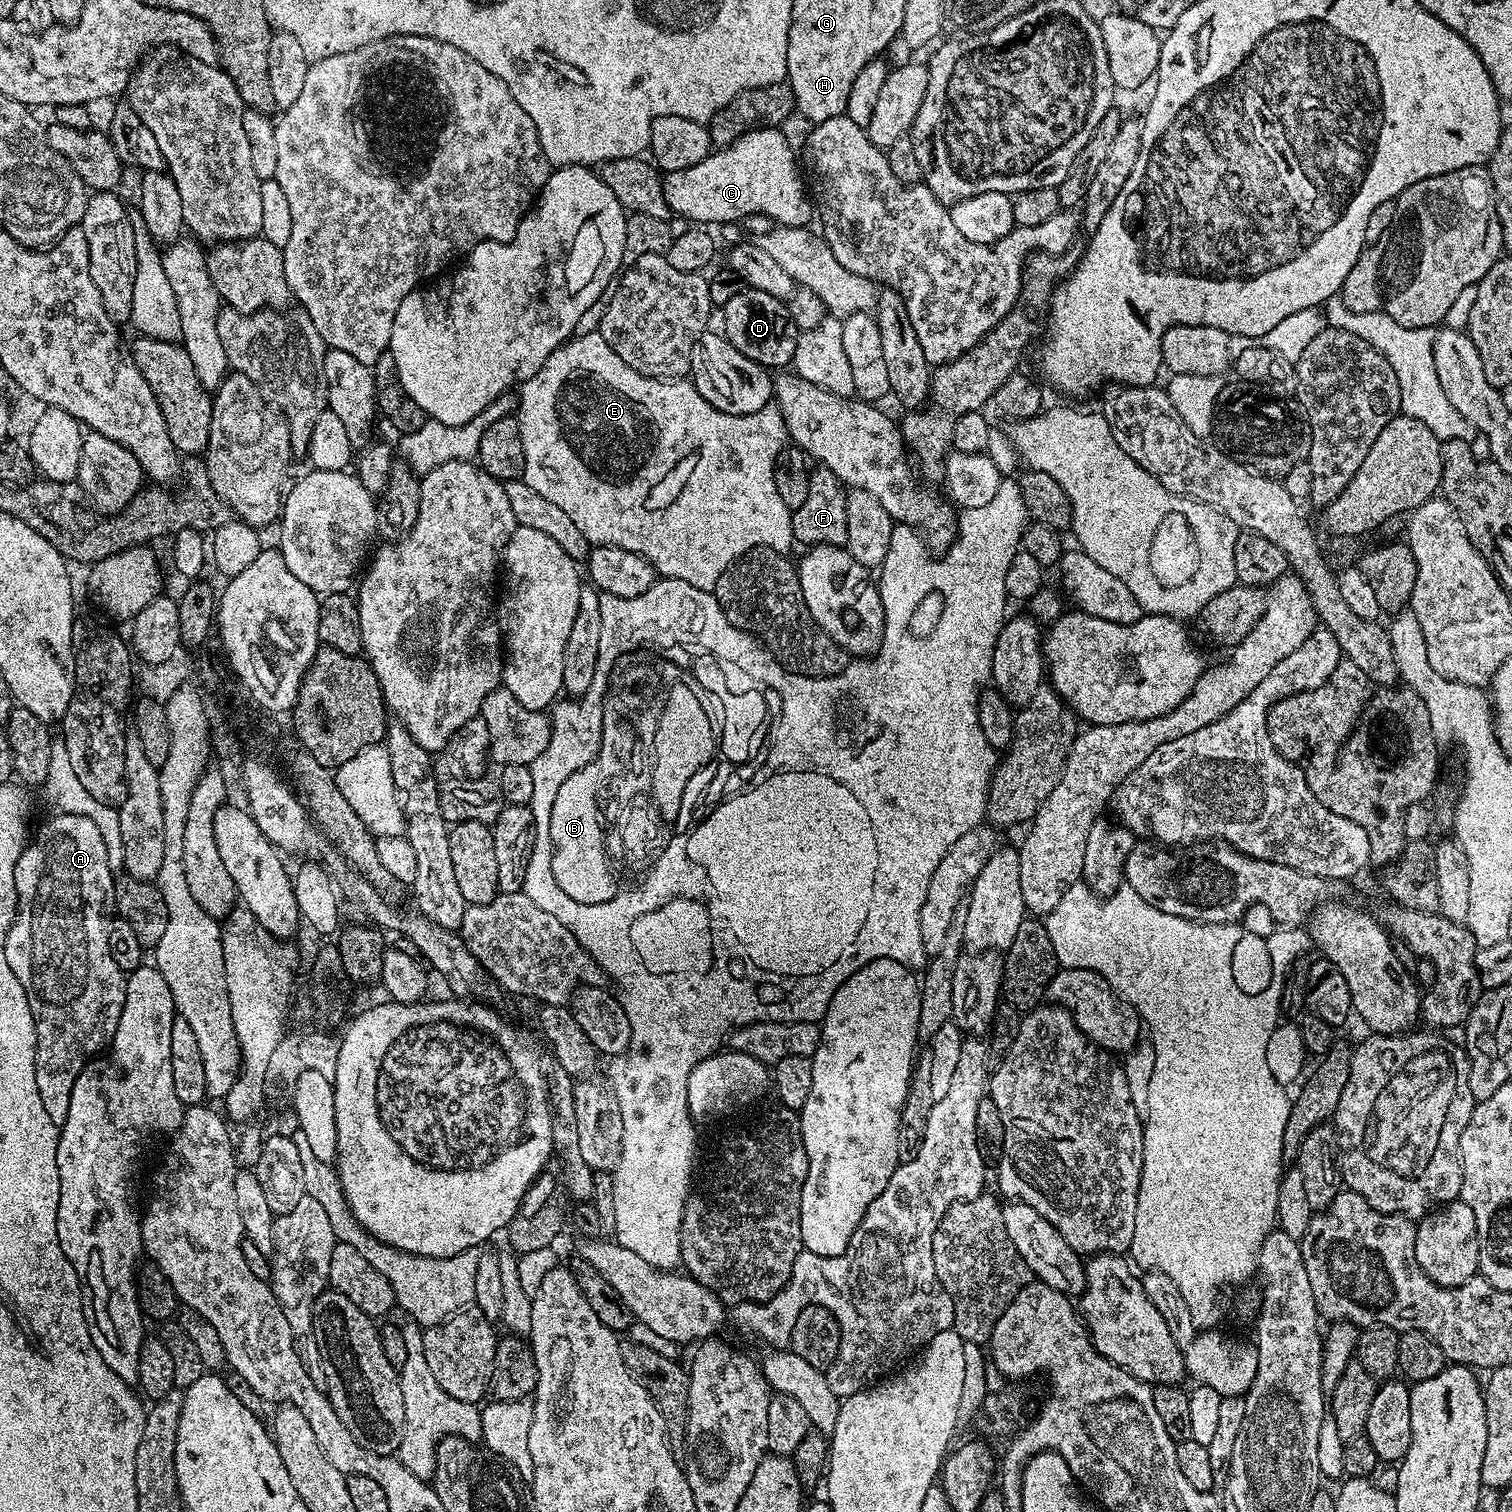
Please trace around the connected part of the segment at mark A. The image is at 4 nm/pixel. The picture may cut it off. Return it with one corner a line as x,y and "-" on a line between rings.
73,812
55,815
37,832
35,829
14,866
16,916
2,946
14,978
22,982
34,1018
34,1078
38,1082
38,1098
42,1098
42,1106
46,1106
46,1114
52,1120
63,1122
70,1110
70,1094
78,1074
89,1060
107,1049
114,1030
118,1030
118,1018
122,1018
122,1006
126,1002
126,973
110,958
108,922
114,870
108,865
108,851
100,827
90,818

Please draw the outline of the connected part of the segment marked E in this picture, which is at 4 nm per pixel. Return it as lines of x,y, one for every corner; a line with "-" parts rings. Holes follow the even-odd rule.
599,335
580,338
575,343
580,352
567,352
567,350
552,352
550,358
546,358
544,365
538,370
538,374
534,374
519,385
518,419
522,430
522,450
526,450
526,466
522,478
534,490
538,490
542,498
554,502
554,506
559,506
574,521
574,526
582,530
589,545
613,544
615,548
630,550
634,554
645,556
661,577
690,582
690,586
698,586
698,590
707,592
712,592
718,578
722,578
725,570
743,552
749,552
751,548
763,546
785,554
791,553
791,548
794,548
793,509
788,508
786,502
782,502
778,486
774,486
774,462
781,450
789,443
788,431
779,408
769,406
745,416
726,414
710,406
710,402
706,402
706,398
698,394
695,384
687,379
675,382
655,380
638,374
638,370
630,370
630,366
626,366
626,362
622,362
618,354
607,350
596,353
602,348
-
576,367
584,368
584,372
572,372
572,368

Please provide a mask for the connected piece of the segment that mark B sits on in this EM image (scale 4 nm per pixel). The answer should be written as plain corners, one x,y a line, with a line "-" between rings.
596,761
591,762
586,770
577,769
570,774
558,788
550,814
554,882
564,894
570,894
575,904
584,906
601,904
618,888
618,884
612,881
611,874
600,869
613,863
606,843
606,832
598,816
600,773
601,767

